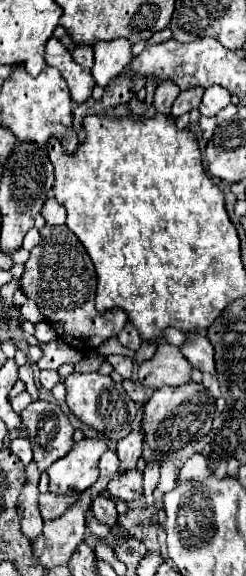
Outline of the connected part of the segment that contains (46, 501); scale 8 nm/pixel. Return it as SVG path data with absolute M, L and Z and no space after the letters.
M72 490L68 496L66 494L42 494L40 496L40 508L42 508L42 518L48 522L48 520L54 520L58 516L62 516L66 509L69 509L72 504L76 504L80 500L80 494L78 490Z

